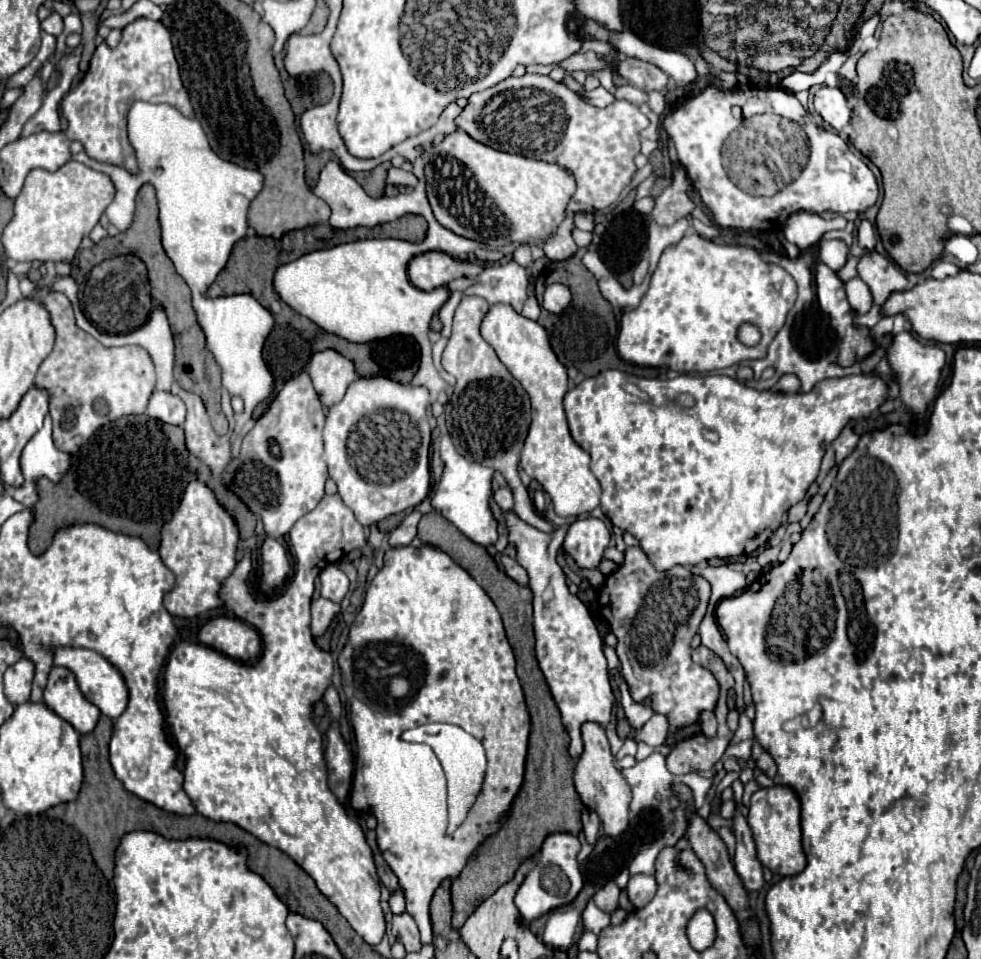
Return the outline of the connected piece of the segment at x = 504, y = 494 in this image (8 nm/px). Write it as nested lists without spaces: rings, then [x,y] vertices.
[[[499,487],[493,497],[495,497],[495,501],[497,501],[497,505],[499,505],[501,509],[509,511],[509,509],[513,507],[513,495],[511,495],[511,491],[509,491],[507,487]]]

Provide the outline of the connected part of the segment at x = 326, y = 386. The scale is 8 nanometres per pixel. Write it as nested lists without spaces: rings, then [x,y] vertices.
[[[335,349],[315,353],[307,365],[307,373],[325,407],[331,407],[341,401],[349,383],[357,379],[353,363]]]

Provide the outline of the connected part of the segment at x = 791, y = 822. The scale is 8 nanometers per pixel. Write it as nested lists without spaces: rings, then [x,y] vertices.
[[[773,785],[751,795],[747,823],[753,829],[759,861],[779,875],[797,875],[805,869],[805,853],[801,847],[801,803],[787,785]]]

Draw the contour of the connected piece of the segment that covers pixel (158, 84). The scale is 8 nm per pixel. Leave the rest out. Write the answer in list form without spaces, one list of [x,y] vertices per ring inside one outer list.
[[[135,19],[123,29],[123,37],[117,47],[111,49],[105,41],[97,45],[83,81],[69,91],[61,103],[61,111],[69,121],[65,131],[67,139],[81,141],[87,155],[97,161],[123,165],[125,169],[137,173],[133,147],[127,141],[127,111],[137,99],[149,103],[169,103],[181,109],[187,117],[193,117],[193,107],[181,83],[179,67],[173,55],[171,35],[161,21]]]

